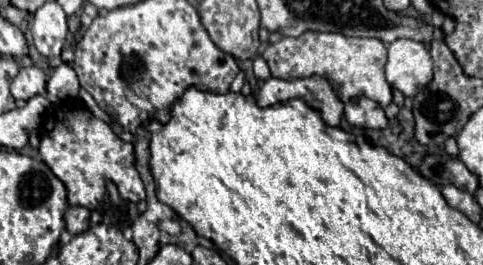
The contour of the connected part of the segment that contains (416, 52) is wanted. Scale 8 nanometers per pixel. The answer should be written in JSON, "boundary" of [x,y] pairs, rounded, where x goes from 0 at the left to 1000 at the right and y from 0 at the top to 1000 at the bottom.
{"boundary":[[[826,143],[805,174],[805,226],[797,249],[801,309],[839,362],[859,362],[892,309],[896,226],[888,189],[859,151]]]}

